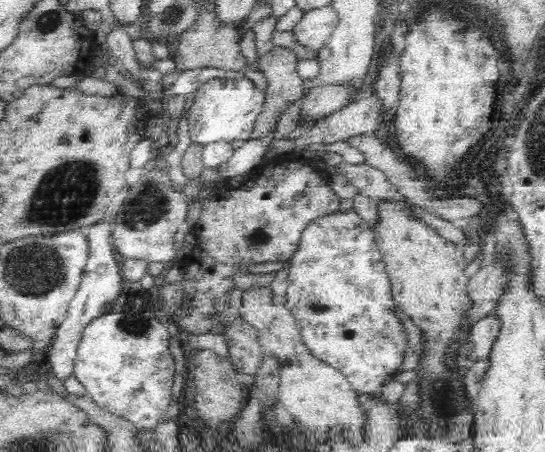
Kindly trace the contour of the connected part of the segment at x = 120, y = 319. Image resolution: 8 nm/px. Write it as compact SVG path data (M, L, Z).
M103 312L83 328L73 373L97 406L122 416L139 430L150 431L167 412L171 400L175 362L167 338L167 328L150 312Z

